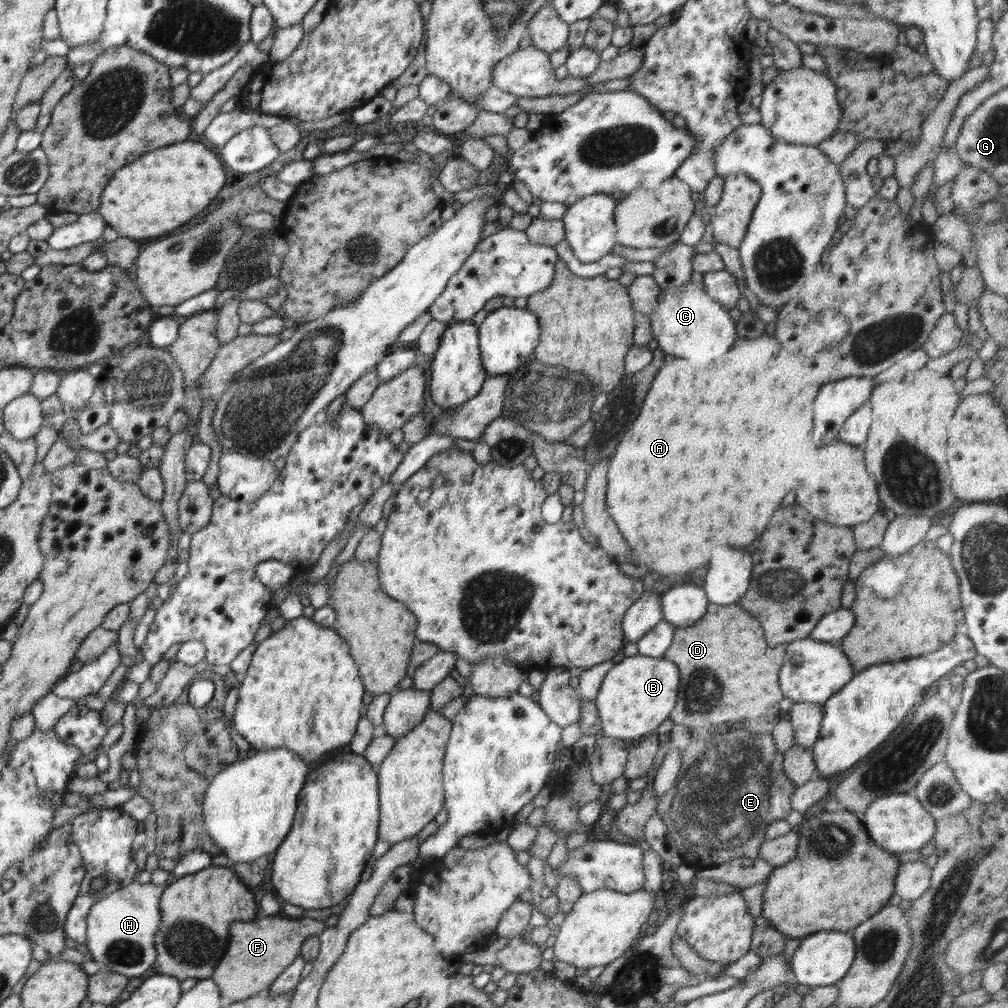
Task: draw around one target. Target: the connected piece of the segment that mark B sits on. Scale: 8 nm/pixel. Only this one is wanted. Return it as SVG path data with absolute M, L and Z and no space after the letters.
M639 653L624 657L622 661L614 664L606 673L594 700L603 736L618 740L638 739L656 730L675 707L678 682L678 666L664 657L649 657Z

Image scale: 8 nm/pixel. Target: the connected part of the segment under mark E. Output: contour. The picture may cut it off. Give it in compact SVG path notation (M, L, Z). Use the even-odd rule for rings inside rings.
M676 726L672 730L670 744L663 750L657 750L656 762L645 776L647 784L641 791L641 797L634 804L627 804L615 812L614 823L622 834L644 840L647 820L660 815L683 862L697 872L735 858L755 859L765 841L768 825L786 819L792 810L791 800L797 786L785 775L783 753L777 750L771 734L744 736L742 730L734 730L708 740L692 740L692 734L686 732L686 726ZM672 749L681 752L683 766L674 786L658 799L653 791L654 777L660 762Z

